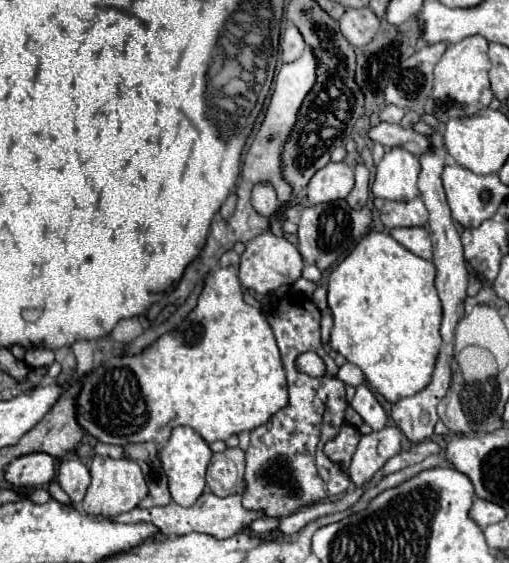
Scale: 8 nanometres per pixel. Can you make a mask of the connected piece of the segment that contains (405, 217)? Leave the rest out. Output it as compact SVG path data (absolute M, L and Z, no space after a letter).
M422 198L410 202L384 202L380 210L380 220L388 228L396 226L426 226L428 210Z

